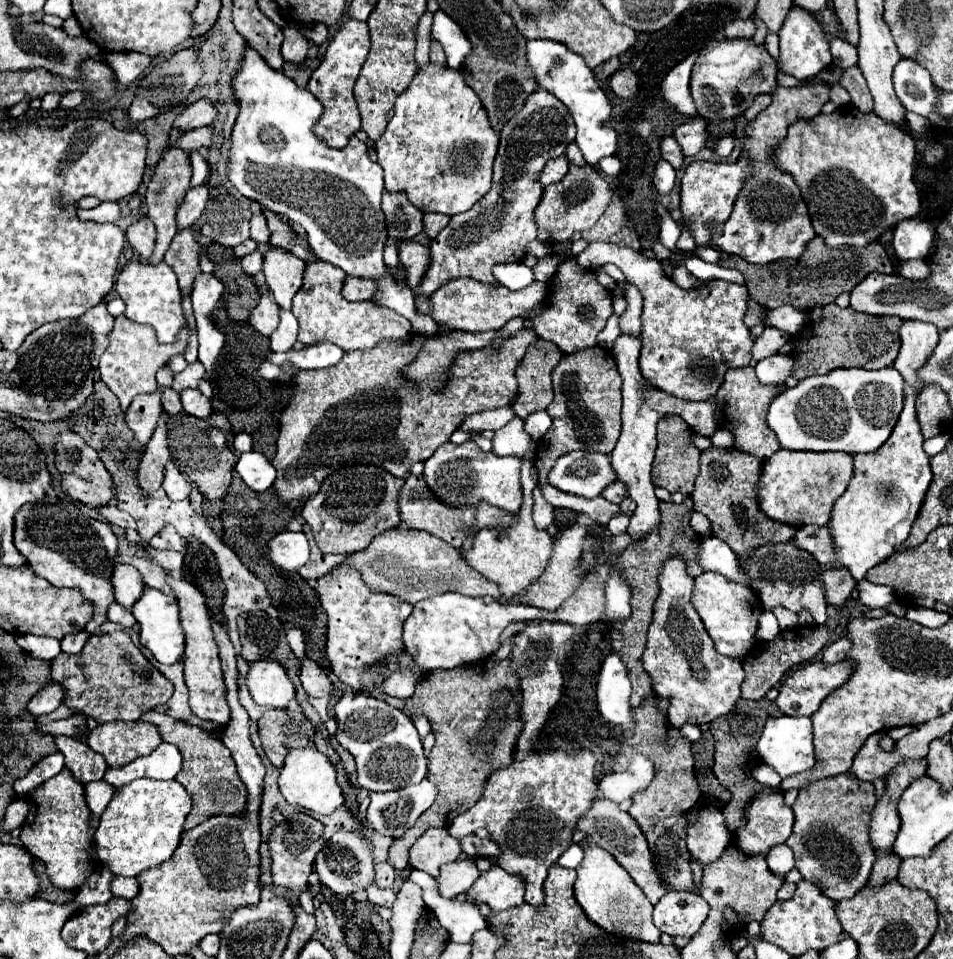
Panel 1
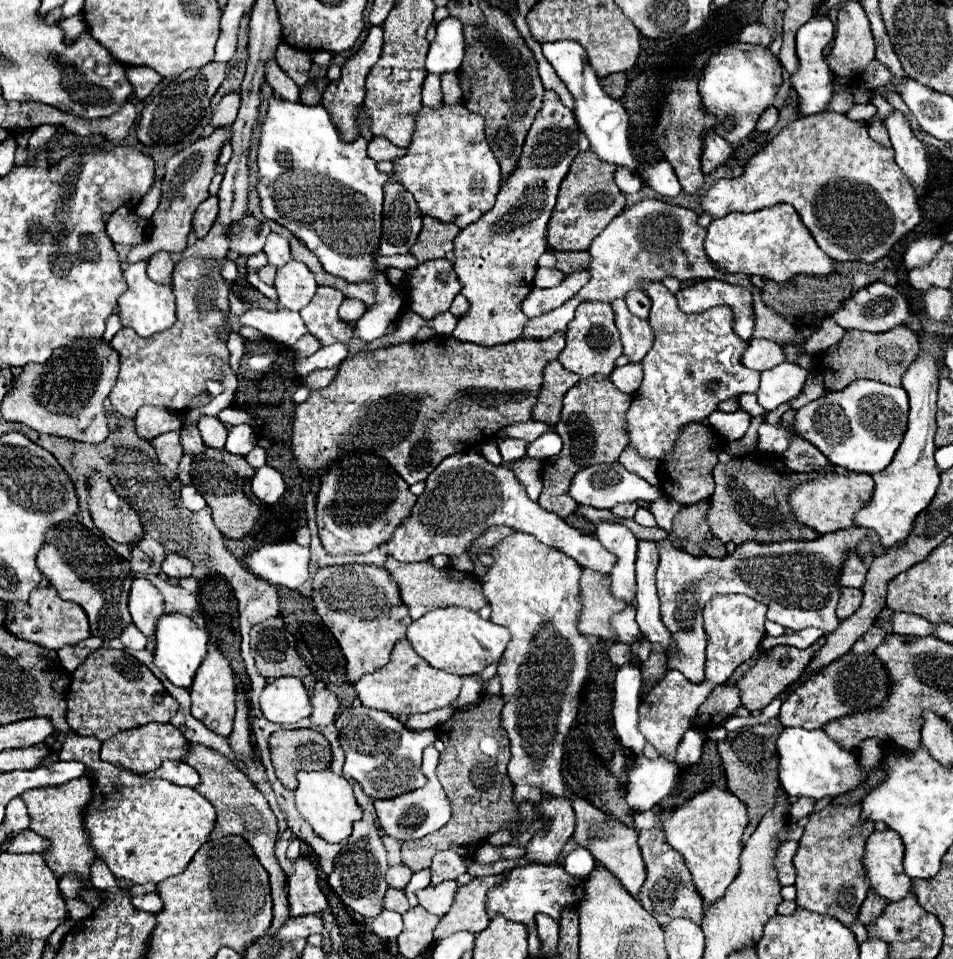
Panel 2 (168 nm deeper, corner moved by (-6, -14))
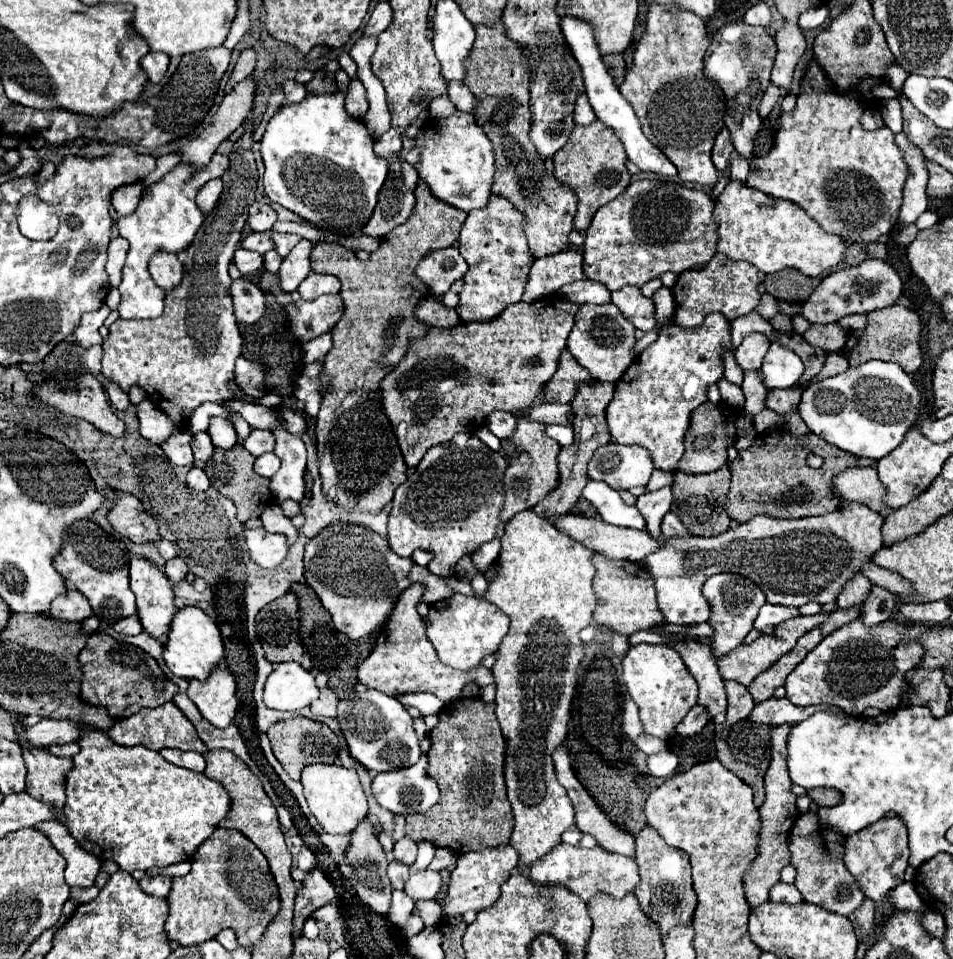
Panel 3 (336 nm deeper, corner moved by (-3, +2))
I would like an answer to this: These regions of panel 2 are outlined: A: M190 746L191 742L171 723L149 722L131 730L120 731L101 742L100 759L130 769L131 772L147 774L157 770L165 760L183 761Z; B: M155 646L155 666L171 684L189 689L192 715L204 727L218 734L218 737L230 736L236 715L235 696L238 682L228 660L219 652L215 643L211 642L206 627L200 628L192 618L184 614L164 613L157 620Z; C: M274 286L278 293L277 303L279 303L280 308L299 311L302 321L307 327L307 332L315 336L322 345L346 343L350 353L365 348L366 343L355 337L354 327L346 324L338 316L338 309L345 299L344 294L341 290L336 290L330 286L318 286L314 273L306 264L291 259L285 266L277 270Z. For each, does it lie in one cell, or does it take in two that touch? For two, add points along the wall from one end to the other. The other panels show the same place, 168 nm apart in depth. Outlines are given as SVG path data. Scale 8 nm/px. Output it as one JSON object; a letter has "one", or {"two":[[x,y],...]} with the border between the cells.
{"A":"one","B":{"two":[[210,641],[207,654],[195,671],[189,689]]},"C":{"two":[[318,286],[309,302],[299,311]]}}

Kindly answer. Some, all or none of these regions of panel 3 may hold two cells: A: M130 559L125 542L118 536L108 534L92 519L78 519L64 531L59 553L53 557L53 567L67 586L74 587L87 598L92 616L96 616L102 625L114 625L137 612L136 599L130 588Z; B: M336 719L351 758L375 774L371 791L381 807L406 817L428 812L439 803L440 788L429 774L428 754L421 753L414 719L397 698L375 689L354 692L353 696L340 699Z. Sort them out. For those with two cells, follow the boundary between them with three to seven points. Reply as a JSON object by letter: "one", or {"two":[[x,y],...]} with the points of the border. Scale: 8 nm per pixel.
{"A":"one","B":{"two":[[422,753],[412,765],[375,774]]}}

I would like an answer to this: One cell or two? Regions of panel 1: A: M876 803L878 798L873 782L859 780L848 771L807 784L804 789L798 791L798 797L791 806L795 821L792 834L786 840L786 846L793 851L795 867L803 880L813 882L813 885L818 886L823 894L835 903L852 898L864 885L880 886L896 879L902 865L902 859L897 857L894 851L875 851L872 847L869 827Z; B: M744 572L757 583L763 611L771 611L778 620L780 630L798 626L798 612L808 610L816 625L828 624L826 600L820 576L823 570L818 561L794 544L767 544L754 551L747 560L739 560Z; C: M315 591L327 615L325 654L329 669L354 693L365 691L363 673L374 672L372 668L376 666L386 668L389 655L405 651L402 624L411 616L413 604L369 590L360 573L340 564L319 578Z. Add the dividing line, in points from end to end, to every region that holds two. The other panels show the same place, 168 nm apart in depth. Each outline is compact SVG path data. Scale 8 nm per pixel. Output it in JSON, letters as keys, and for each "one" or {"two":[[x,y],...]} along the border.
{"A":{"two":[[877,851],[866,882],[867,884]]},"B":{"two":[[770,610],[777,605],[783,605],[796,613]]},"C":"one"}

